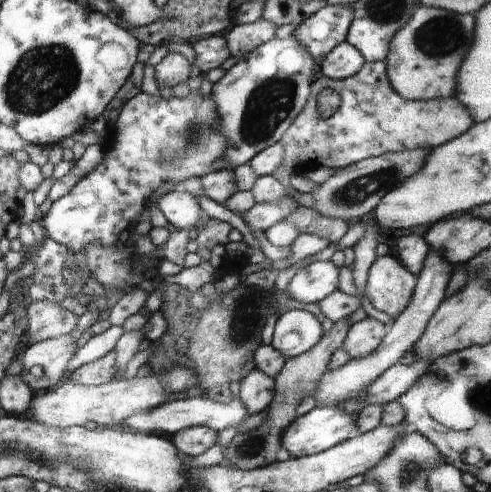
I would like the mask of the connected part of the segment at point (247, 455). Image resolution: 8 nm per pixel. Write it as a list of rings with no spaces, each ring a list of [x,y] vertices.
[[[342,318],[334,326],[322,334],[320,341],[307,352],[288,359],[282,371],[274,378],[275,390],[272,403],[266,410],[264,420],[253,430],[244,434],[236,434],[232,442],[223,450],[224,463],[227,466],[236,466],[239,470],[253,470],[262,466],[269,466],[277,461],[278,451],[282,447],[282,434],[296,420],[296,410],[304,398],[312,397],[316,384],[329,369],[330,360],[336,350],[342,348],[349,328],[352,326],[349,318]]]

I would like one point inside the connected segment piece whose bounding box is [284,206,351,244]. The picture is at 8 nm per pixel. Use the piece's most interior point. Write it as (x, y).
(305, 219)

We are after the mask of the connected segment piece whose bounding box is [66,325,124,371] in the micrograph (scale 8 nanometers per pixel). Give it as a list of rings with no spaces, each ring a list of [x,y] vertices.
[[[111,326],[103,334],[93,335],[82,348],[76,351],[73,358],[66,364],[66,371],[75,371],[80,366],[94,362],[108,352],[115,350],[116,344],[124,334],[122,326]]]

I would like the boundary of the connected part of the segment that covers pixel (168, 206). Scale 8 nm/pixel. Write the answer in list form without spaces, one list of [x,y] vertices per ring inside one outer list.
[[[172,191],[162,196],[157,202],[157,206],[176,231],[195,229],[200,212],[203,211],[196,196],[186,191]]]

